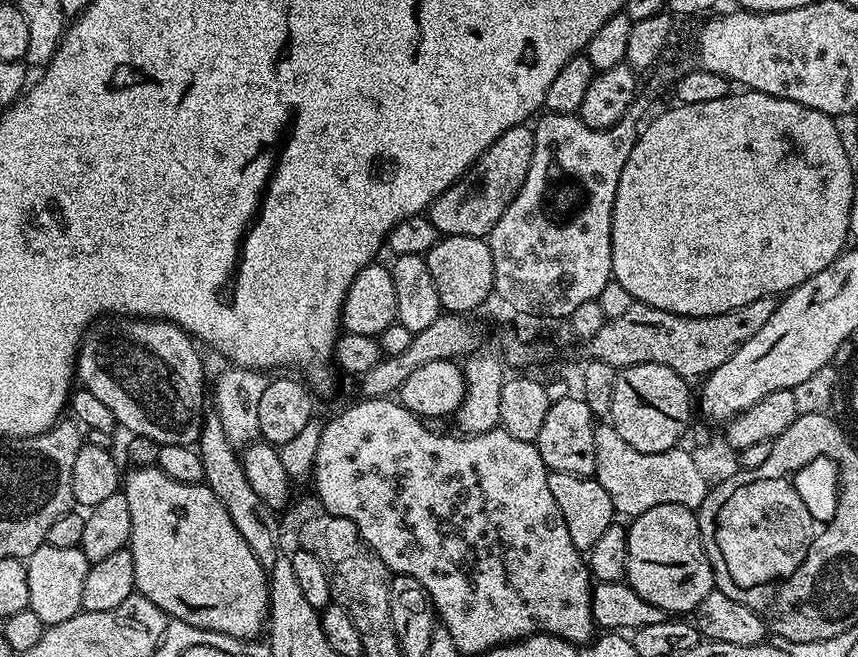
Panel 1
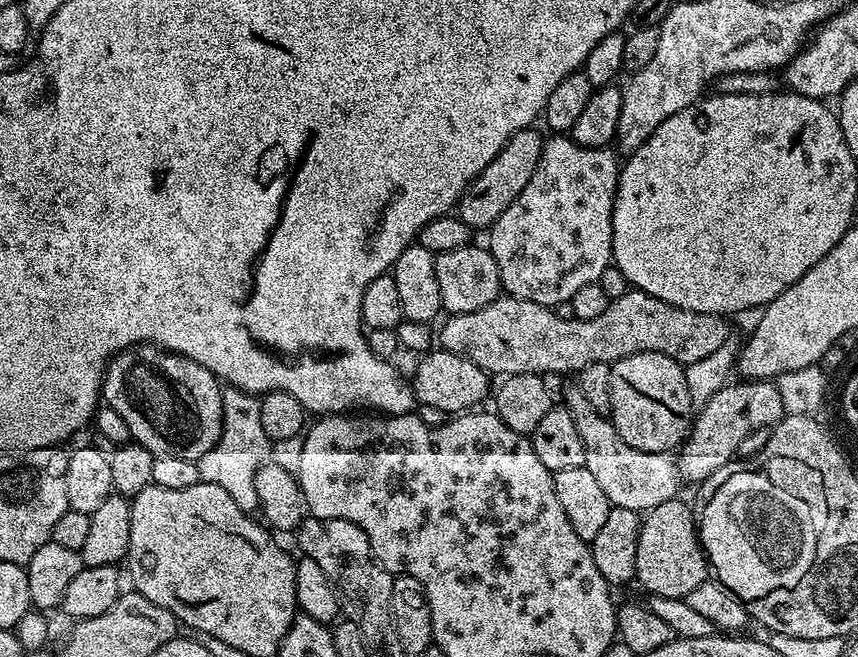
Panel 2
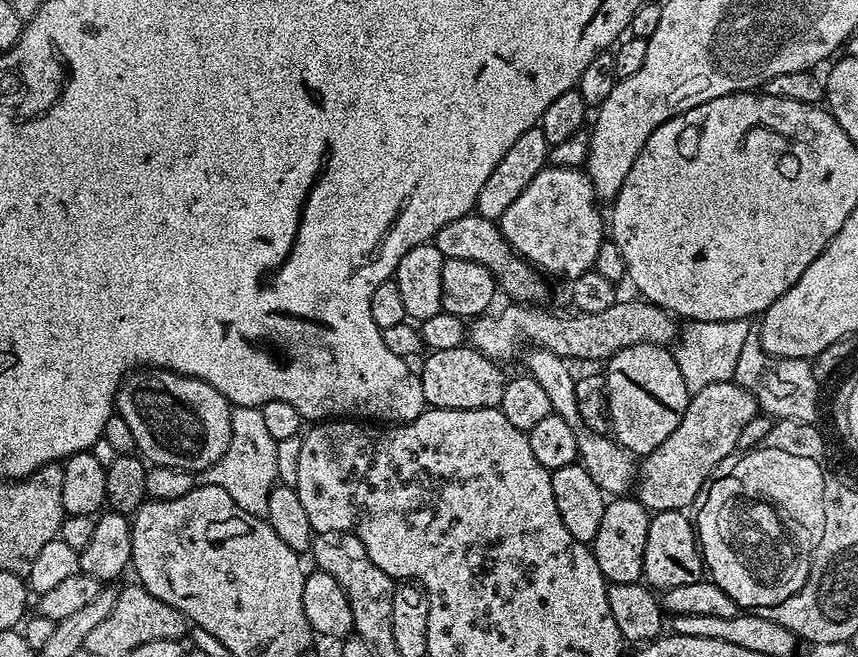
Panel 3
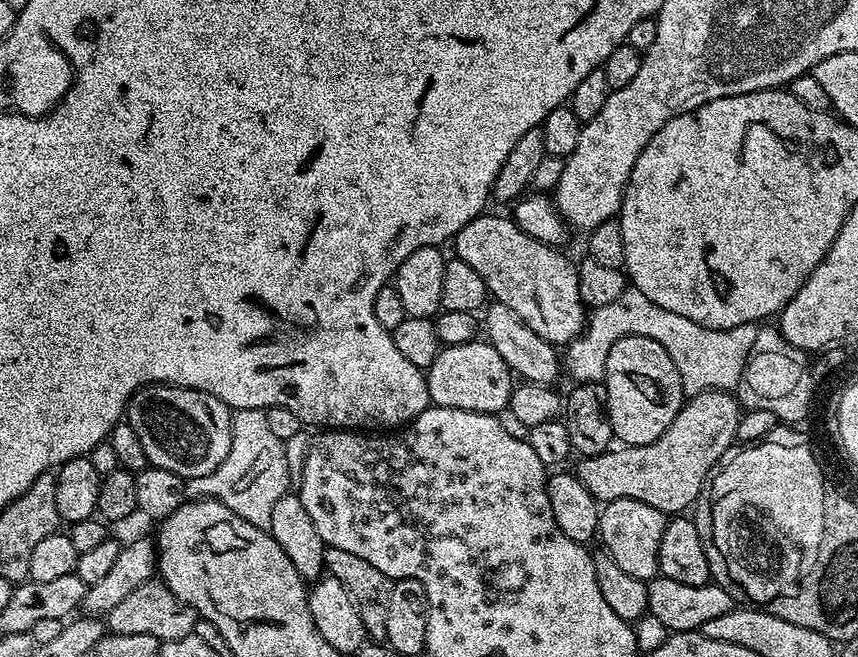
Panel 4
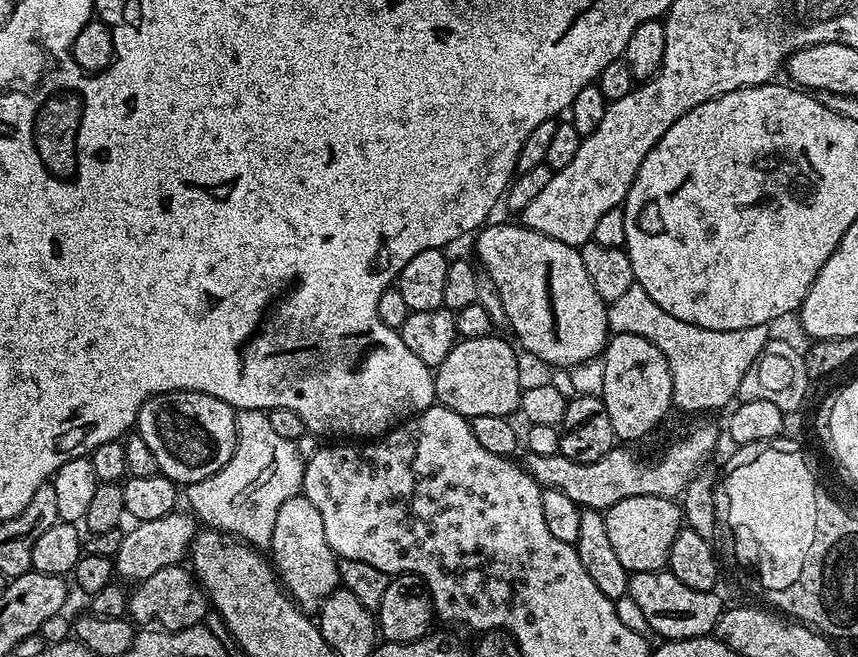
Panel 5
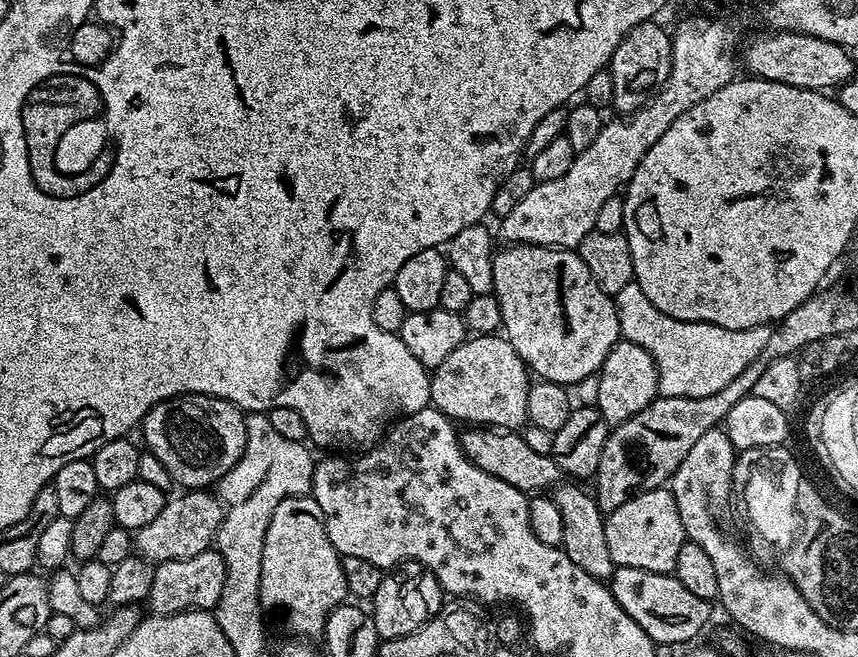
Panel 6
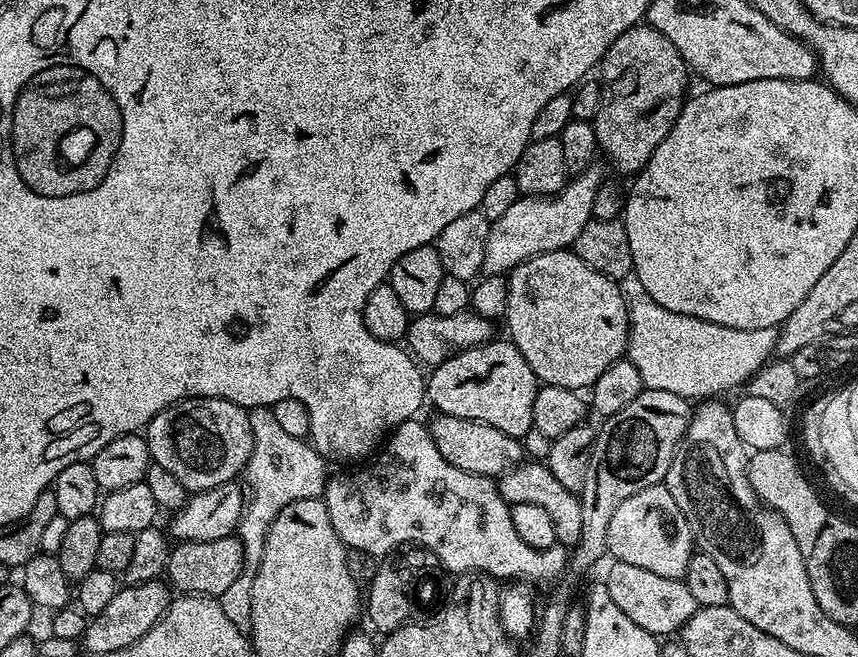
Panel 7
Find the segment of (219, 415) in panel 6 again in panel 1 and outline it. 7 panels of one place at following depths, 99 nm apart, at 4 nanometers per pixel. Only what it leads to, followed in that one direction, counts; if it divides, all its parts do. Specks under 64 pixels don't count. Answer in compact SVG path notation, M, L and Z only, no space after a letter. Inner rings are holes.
M104 318L88 329L76 353L76 376L82 387L94 394L94 398L102 401L109 410L114 410L117 425L125 428L128 434L145 436L159 445L195 445L199 441L206 415L204 360L199 350L193 337L169 320Z

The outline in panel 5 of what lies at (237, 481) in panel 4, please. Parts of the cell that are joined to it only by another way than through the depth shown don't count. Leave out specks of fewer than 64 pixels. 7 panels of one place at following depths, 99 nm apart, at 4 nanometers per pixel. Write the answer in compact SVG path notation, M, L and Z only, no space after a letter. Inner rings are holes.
M241 408L236 414L236 445L230 462L210 478L187 485L192 516L201 525L236 536L257 550L272 547L274 518L286 498L301 495L304 486L305 457L300 457L297 441L282 438L270 427L263 408Z

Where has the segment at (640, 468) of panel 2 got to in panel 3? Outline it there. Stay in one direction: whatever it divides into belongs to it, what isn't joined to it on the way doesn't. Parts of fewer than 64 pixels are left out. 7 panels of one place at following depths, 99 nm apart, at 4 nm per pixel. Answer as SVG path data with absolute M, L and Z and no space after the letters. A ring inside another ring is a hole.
M529 347L527 349L528 357L525 358L524 364L527 375L534 378L534 382L538 382L538 386L542 386L542 390L550 398L550 406L553 413L562 418L566 418L570 430L576 432L576 441L578 442L578 460L583 464L584 469L590 474L590 478L594 478L594 482L598 482L600 489L609 497L620 498L625 495L624 492L633 487L634 481L638 476L638 460L632 453L620 447L611 435L603 432L590 432L586 425L582 414L578 410L578 394L576 393L577 377L572 376L569 361L564 357L546 352L542 348Z

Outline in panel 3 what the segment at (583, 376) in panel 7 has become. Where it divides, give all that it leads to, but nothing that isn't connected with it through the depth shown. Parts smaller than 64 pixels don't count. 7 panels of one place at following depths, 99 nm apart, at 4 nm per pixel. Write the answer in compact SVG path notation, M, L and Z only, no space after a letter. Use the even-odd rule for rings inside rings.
M475 214L454 218L454 222L446 222L446 226L438 230L434 243L445 260L466 258L466 262L478 262L486 266L486 270L496 279L499 291L503 295L505 292L513 301L536 306L542 302L539 300L548 296L549 281L513 250L510 242L506 242L506 238L501 234L500 225L495 220L487 220Z

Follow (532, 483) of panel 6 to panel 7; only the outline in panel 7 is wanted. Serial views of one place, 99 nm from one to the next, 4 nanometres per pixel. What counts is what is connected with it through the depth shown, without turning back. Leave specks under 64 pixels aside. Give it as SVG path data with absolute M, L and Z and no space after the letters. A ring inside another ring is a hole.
M443 414L433 415L428 424L428 433L434 438L434 446L438 446L438 454L450 462L450 466L458 466L458 470L466 470L470 474L478 474L489 478L499 478L510 468L515 468L522 460L522 444L510 434L502 434L489 424L466 418L454 418Z

